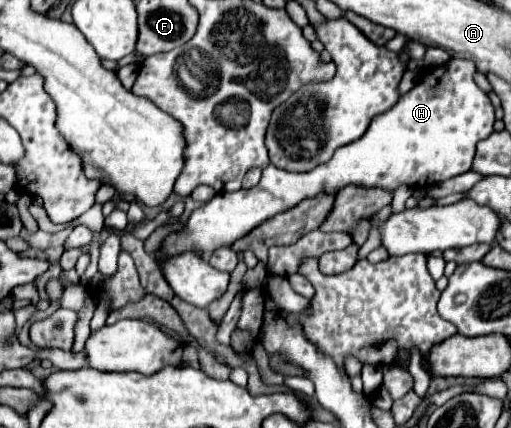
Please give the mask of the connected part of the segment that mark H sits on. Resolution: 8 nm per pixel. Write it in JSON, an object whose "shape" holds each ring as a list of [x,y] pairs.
{"shape":[[[451,58],[447,64],[427,70],[427,76],[423,76],[411,92],[403,94],[391,110],[377,114],[367,132],[359,140],[339,148],[327,164],[321,164],[305,174],[287,172],[269,164],[255,188],[215,194],[205,206],[193,210],[185,230],[169,234],[161,250],[155,252],[155,258],[187,250],[213,254],[217,248],[231,246],[237,238],[245,236],[261,222],[297,206],[301,200],[311,198],[321,190],[337,192],[349,184],[395,190],[401,182],[411,188],[423,188],[471,170],[475,146],[481,138],[487,138],[493,132],[495,122],[493,104],[475,84],[473,74],[475,64],[465,58]]]}

